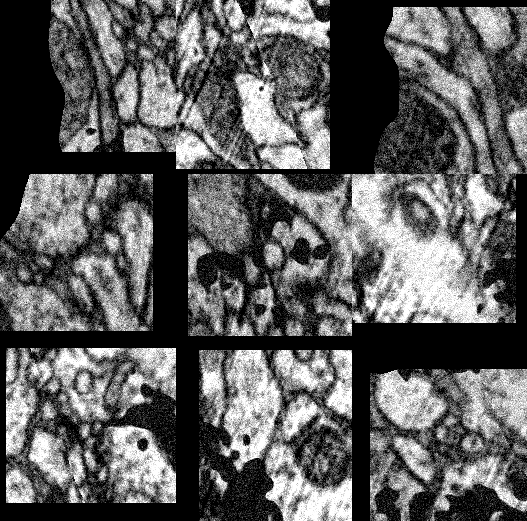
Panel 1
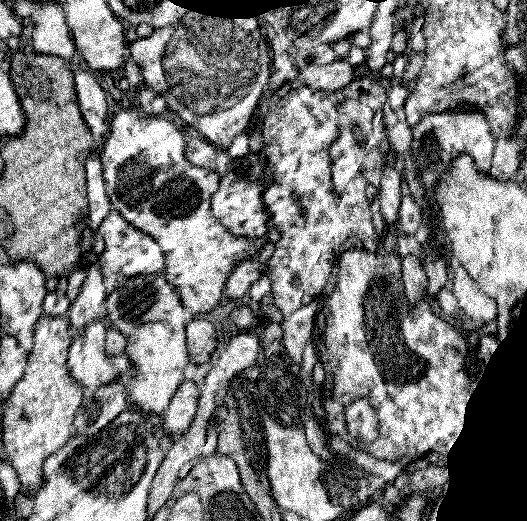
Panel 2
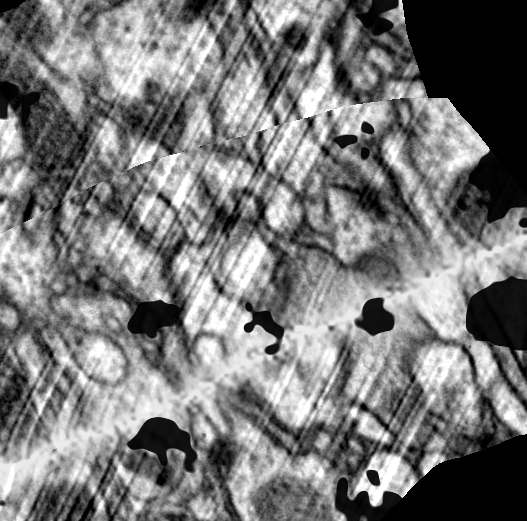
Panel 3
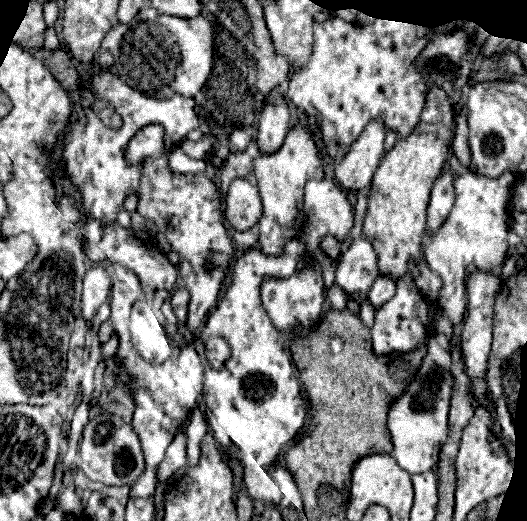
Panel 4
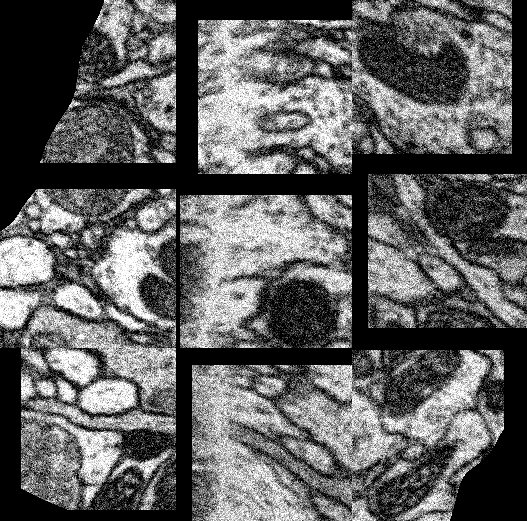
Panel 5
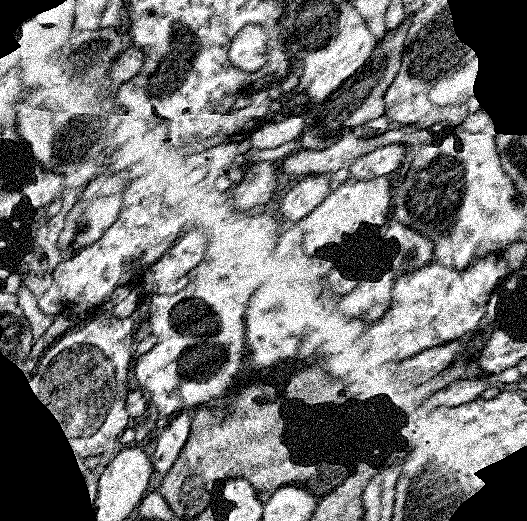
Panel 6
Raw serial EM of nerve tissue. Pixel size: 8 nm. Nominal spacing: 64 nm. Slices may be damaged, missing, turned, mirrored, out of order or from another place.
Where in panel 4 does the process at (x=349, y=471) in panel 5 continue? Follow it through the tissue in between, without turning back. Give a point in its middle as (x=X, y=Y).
(x=395, y=224)

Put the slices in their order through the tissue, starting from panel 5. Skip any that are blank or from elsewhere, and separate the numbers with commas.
5, 2, 6, 1, 3, 4

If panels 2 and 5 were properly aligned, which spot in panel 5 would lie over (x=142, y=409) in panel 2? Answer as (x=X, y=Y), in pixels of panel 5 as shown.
(x=428, y=302)

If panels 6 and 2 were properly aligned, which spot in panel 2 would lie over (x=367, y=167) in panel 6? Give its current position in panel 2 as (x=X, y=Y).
(x=187, y=405)

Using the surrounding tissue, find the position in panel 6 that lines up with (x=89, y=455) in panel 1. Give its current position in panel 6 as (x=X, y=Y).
(x=271, y=123)

